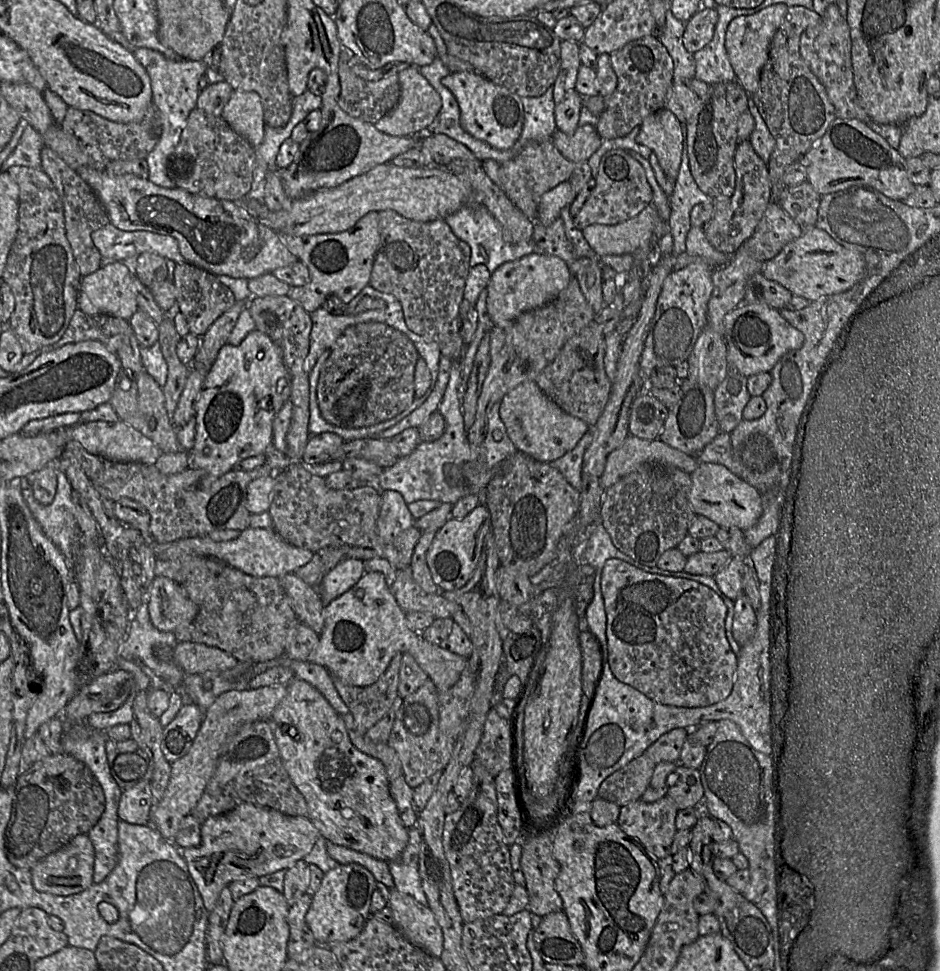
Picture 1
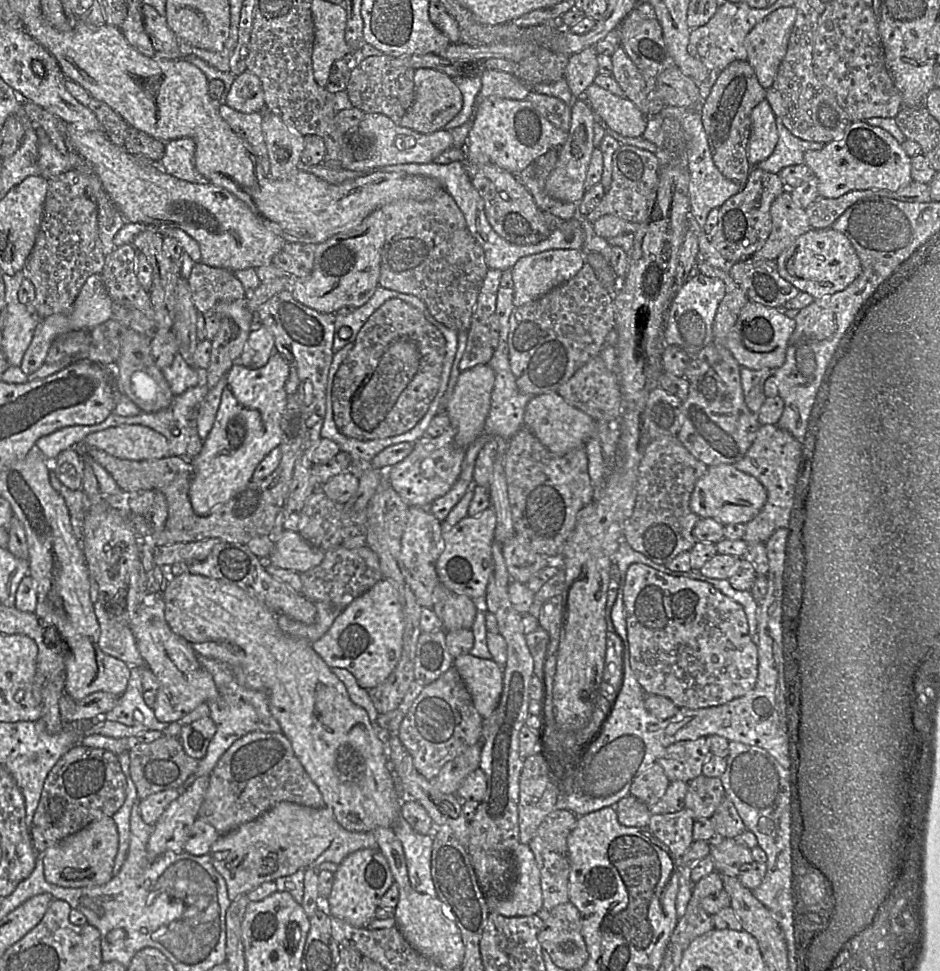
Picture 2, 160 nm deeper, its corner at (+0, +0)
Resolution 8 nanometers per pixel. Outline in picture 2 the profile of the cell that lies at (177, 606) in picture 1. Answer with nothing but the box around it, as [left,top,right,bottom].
[161,573,401,832]

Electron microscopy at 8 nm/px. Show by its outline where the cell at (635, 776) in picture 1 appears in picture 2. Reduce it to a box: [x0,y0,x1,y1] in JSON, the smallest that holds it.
[630,762,670,806]

